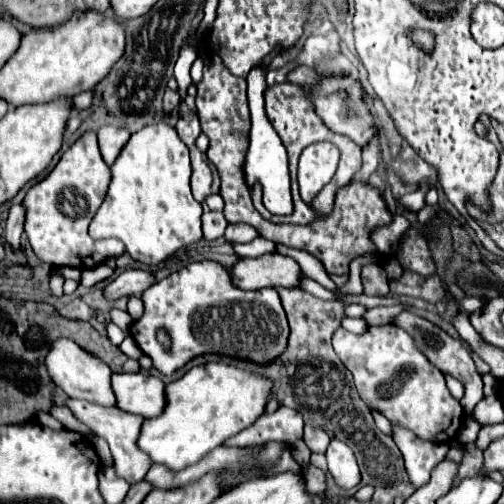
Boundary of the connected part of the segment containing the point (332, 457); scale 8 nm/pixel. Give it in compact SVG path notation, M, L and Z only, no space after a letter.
M331 439L329 447L327 447L327 463L329 463L329 471L335 477L339 487L351 489L359 483L359 479L361 479L359 467L357 467L355 455L349 449L349 445L345 445L337 439Z

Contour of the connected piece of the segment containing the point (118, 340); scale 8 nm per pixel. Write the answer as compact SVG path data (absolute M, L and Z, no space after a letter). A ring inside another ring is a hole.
M107 323L105 327L107 327L107 337L109 337L109 341L119 347L119 345L123 343L123 339L125 339L125 331L121 331L115 323Z

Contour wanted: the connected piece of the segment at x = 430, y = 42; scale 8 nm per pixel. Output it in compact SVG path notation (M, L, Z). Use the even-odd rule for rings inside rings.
M411 29L409 31L409 39L425 53L431 53L435 49L435 35L431 31L423 31L423 29Z

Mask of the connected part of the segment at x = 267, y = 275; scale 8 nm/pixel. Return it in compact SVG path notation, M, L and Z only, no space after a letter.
M265 253L261 257L241 259L231 267L233 283L241 289L263 289L263 287L285 287L299 289L303 271L291 257L279 253Z

